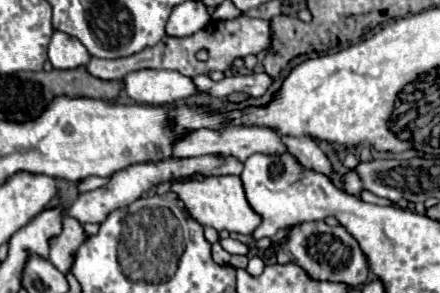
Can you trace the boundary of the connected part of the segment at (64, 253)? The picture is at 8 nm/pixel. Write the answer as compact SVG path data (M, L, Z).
M64 216L62 218L62 234L54 236L50 240L50 256L48 260L60 270L60 272L68 272L72 258L74 258L74 250L84 242L84 230L80 226L80 222L72 216Z

